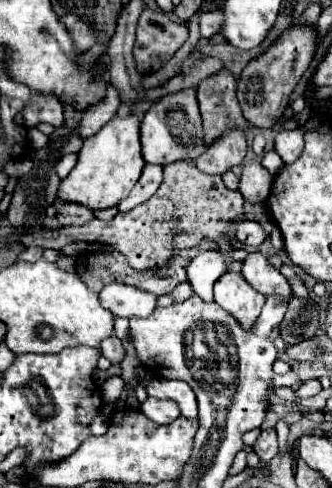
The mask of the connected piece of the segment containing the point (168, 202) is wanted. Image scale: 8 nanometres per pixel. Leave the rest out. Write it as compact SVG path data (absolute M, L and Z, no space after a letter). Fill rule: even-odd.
M174 163L174 165L164 167L164 181L162 181L160 189L148 201L140 203L136 209L132 209L128 213L118 213L112 221L92 219L84 227L62 227L58 231L42 229L42 231L26 235L24 241L26 241L26 245L36 245L42 249L62 249L64 245L74 243L74 241L106 243L106 245L112 245L114 249L118 249L128 259L128 265L132 269L148 271L148 269L162 269L174 255L178 255L178 251L182 251L186 247L198 247L202 241L214 243L214 231L222 231L222 227L226 223L240 221L242 217L244 217L244 199L238 191L226 189L226 185L222 183L222 177L218 177L218 175L210 177L208 173L202 173L192 163Z

